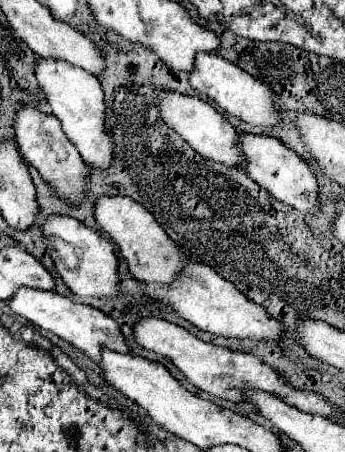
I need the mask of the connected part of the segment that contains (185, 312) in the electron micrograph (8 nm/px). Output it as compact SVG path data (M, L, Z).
M188 263L184 273L170 285L152 285L138 281L144 291L164 303L170 303L172 309L194 327L222 337L238 339L256 339L256 341L280 341L284 335L284 325L280 325L270 313L248 301L230 281L224 281L212 267L204 263Z

